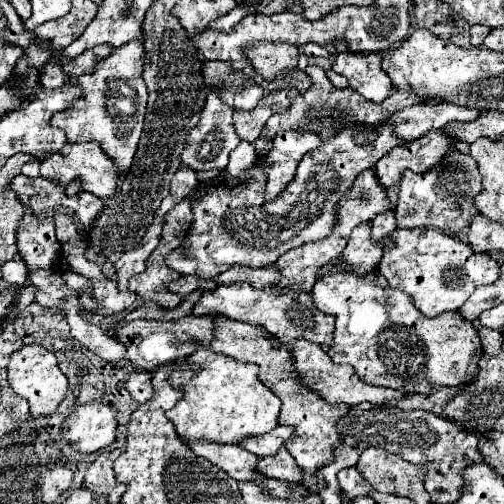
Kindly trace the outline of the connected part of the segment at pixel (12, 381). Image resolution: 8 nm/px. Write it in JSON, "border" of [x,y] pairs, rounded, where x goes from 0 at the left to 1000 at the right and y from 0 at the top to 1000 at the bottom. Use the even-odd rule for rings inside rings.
{"border":[[[69,683],[46,687],[38,698],[22,702],[14,738],[18,738],[18,766],[26,770],[30,782],[46,786],[58,798],[58,817],[65,825],[105,821],[133,778],[133,750],[117,734],[109,702],[85,687],[69,687]]]}

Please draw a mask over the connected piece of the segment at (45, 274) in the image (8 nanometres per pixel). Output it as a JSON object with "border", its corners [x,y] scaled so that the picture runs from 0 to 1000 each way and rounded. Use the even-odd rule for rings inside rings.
{"border":[[[105,532],[69,536],[58,548],[62,548],[62,563],[77,575],[77,583],[69,583],[69,599],[81,603],[85,611],[113,611],[117,591],[141,587],[141,575],[129,563],[121,567],[121,552]],[[81,591],[93,591],[93,595],[81,595]]]}

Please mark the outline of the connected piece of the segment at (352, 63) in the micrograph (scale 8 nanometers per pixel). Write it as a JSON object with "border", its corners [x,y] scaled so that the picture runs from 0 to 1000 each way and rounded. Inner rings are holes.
{"border":[[[669,83],[669,119],[661,139],[692,159],[692,171],[708,179],[724,198],[756,206],[776,190],[780,167],[768,143],[756,135],[756,107],[696,107],[688,87]]]}

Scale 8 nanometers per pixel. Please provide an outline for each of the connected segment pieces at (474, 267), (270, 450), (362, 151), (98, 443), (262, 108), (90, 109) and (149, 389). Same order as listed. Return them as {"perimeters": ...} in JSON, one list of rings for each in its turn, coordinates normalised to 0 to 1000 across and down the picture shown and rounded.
{"perimeters":[[[[804,452],[776,464],[784,492],[764,500],[752,520],[752,540],[776,571],[800,575],[843,627],[911,615],[942,571],[978,563],[990,552],[990,524],[966,504],[935,500],[935,488],[911,472],[887,468],[863,452]]],[[[550,845],[530,861],[494,865],[486,873],[474,873],[470,885],[478,885],[482,893],[494,893],[494,897],[518,905],[518,909],[522,905],[542,905],[562,885],[562,877],[581,861],[581,853],[585,849],[577,849],[577,845]]],[[[772,242],[740,254],[748,274],[736,286],[704,282],[704,266],[712,258],[712,250],[681,254],[673,270],[645,278],[629,298],[601,310],[581,357],[538,401],[526,397],[526,306],[514,306],[510,321],[482,337],[474,353],[454,353],[450,361],[438,353],[399,361],[379,397],[383,440],[375,460],[363,480],[331,504],[327,524],[355,544],[383,544],[403,556],[419,556],[435,548],[435,540],[450,536],[435,528],[538,528],[569,496],[601,480],[645,472],[661,456],[669,401],[696,373],[708,345],[724,333],[740,333],[756,310],[796,282],[784,266],[784,250]]],[[[173,798],[129,833],[129,869],[157,897],[192,897],[228,877],[232,810],[224,802]]],[[[522,194],[522,198],[526,202],[518,202],[514,214],[506,214],[502,222],[482,222],[482,218],[462,222],[462,246],[466,246],[466,258],[474,262],[478,278],[506,282],[514,274],[518,254],[526,250],[530,234],[538,230],[538,202],[530,202],[538,194]]],[[[284,75],[224,95],[224,103],[204,115],[181,147],[165,147],[153,155],[157,171],[165,175],[161,198],[153,198],[145,214],[101,234],[109,250],[129,258],[137,282],[196,282],[212,310],[220,310],[228,325],[236,325],[240,345],[248,345],[260,329],[288,246],[292,171],[284,163],[284,99]]],[[[264,734],[252,746],[248,770],[256,774],[260,790],[276,802],[288,802],[292,790],[304,786],[304,766],[300,766],[300,738],[292,734]]]]}

